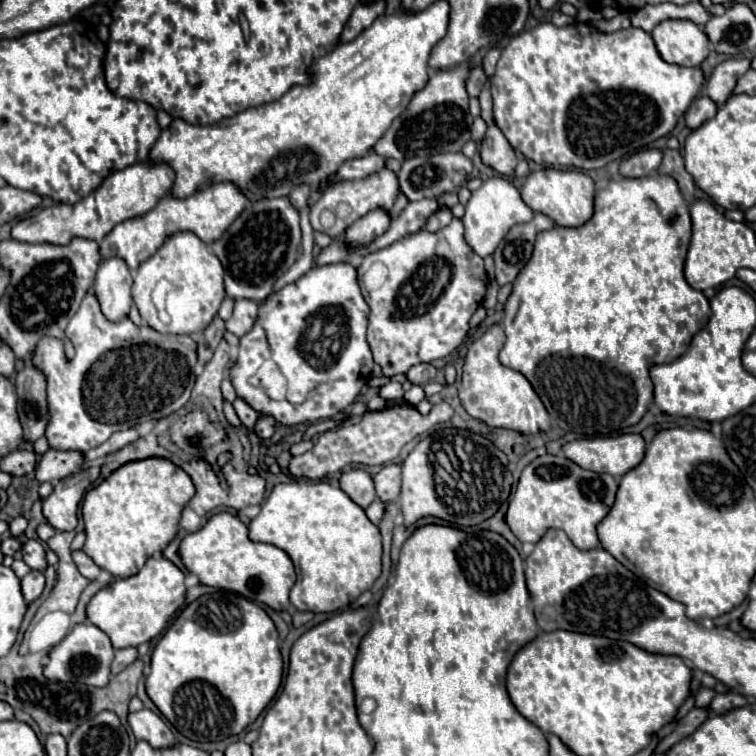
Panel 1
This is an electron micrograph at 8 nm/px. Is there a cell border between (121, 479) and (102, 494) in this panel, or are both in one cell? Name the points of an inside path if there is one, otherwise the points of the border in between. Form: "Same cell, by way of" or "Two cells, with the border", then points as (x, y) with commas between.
Same cell, by way of (112, 479), (110, 489), (101, 493)

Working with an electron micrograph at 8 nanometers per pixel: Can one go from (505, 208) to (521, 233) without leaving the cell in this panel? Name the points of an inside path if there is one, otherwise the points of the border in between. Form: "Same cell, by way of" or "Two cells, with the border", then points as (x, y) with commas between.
Two cells, with the border (492, 255), (506, 237), (506, 234), (516, 224), (530, 222), (535, 213)

